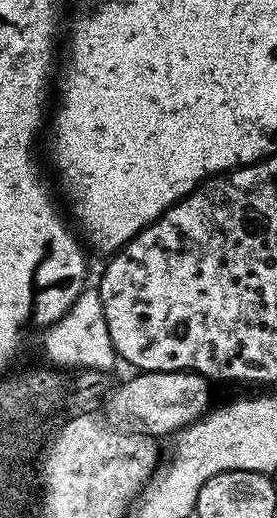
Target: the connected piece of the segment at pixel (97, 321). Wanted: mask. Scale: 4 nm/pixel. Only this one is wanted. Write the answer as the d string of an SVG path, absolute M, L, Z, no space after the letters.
M84 288L69 310L46 328L48 330L43 334L43 350L47 353L46 361L56 367L86 368L107 372L110 371L110 366L117 362L109 328L105 324L105 312L98 289Z

